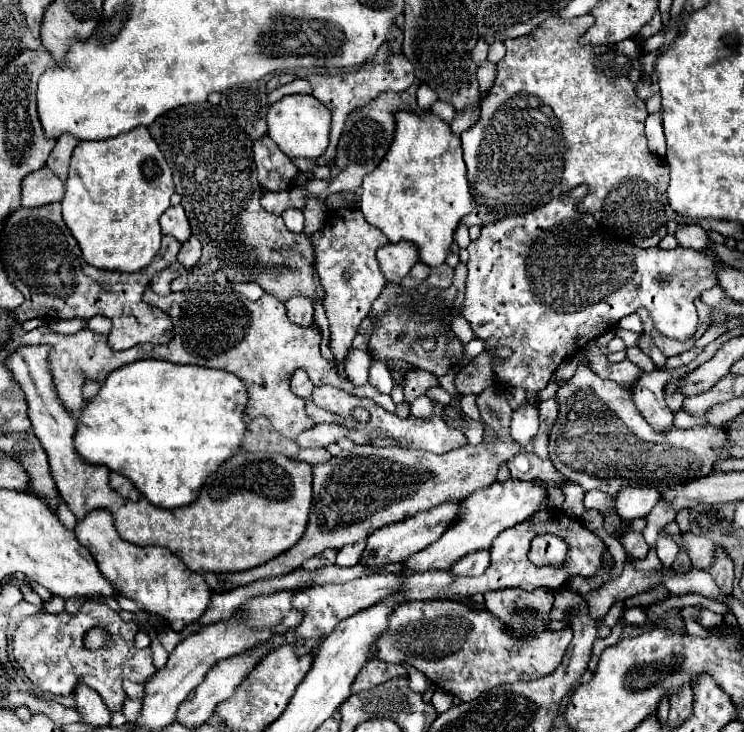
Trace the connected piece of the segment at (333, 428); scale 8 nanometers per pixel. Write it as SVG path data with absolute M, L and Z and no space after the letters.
M330 423L330 425L314 425L310 427L310 431L304 431L296 443L306 449L306 447L328 447L332 443L336 443L340 437L348 437L352 433L352 429L340 427L338 423Z

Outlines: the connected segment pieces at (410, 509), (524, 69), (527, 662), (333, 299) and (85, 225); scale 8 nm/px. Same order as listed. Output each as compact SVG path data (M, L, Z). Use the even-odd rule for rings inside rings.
M500 387L484 389L476 397L476 405L484 423L498 435L498 441L494 445L468 444L444 455L398 447L378 449L372 445L358 445L354 451L342 451L340 457L332 457L324 465L314 465L314 499L304 537L290 551L286 551L286 555L278 555L278 559L272 559L262 567L224 577L236 585L246 585L262 577L290 573L298 569L304 559L314 557L328 547L340 549L342 545L364 541L364 537L384 525L404 521L418 511L428 511L442 503L458 502L470 491L494 483L500 463L508 461L520 451L518 443L510 439L508 431L513 409L508 405L506 395Z
M554 15L550 19L546 19L544 23L540 23L530 35L518 37L518 39L506 39L506 57L502 61L498 61L498 77L494 81L494 87L490 89L490 93L486 93L486 97L480 101L480 119L474 127L470 127L468 131L464 131L460 135L462 141L462 151L464 151L464 161L468 167L468 181L472 187L472 197L474 197L474 209L470 215L466 215L462 219L464 225L488 225L494 223L506 215L522 215L528 213L540 205L544 205L553 198L574 189L576 185L584 183L590 187L590 193L580 201L578 211L586 211L596 215L596 221L600 225L604 225L606 229L610 229L614 235L618 235L620 239L648 249L648 247L656 247L658 241L666 235L666 223L668 221L678 221L678 223L686 223L686 217L680 217L676 211L672 211L672 207L668 205L668 195L666 195L666 187L668 187L668 167L662 159L658 159L656 155L652 155L652 151L646 145L646 135L644 135L644 119L648 115L646 105L642 99L638 99L636 95L636 85L640 81L640 45L633 39L625 39L616 45L610 47L598 47L598 45L580 45L578 39L580 35L586 33L588 27L594 25L594 17L592 15L584 15L584 17L574 17L574 19L564 19L560 15Z
M430 601L430 603L402 603L390 613L390 627L388 631L378 639L378 645L374 647L372 655L380 657L382 661L390 663L410 663L418 671L422 671L430 681L436 683L438 689L458 697L460 701L476 699L482 691L488 691L496 685L504 683L516 683L516 681L530 681L544 677L552 673L560 661L562 655L572 641L572 631L544 631L536 635L534 639L512 639L510 633L504 629L504 625L488 611L470 609L464 603L456 601Z
M340 209L340 211L330 213L326 225L312 237L312 241L314 241L314 255L318 259L318 277L320 277L322 289L326 291L322 305L326 309L326 315L328 315L328 321L330 321L328 347L334 353L334 367L338 369L338 367L344 365L344 359L348 357L348 353L352 349L352 341L360 331L360 323L370 313L372 301L376 301L376 297L380 295L380 291L386 285L386 279L384 279L384 275L382 275L380 267L378 267L378 261L376 261L376 249L386 245L388 239L386 239L386 235L382 235L382 231L378 231L378 227L366 223L362 211L358 211L358 209ZM346 271L350 271L350 281L344 281Z
M136 127L128 133L104 141L80 141L74 149L70 175L64 187L66 193L62 199L62 217L66 227L78 241L86 263L104 271L138 273L154 259L162 239L158 219L170 207L174 183L172 169L146 127Z

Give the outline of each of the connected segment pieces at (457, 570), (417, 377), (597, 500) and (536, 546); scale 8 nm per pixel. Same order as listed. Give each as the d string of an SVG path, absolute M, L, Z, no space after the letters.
M480 551L480 553L474 553L474 555L468 555L468 557L462 557L458 563L452 565L450 569L450 575L458 575L458 577L478 577L486 571L490 563L490 557L488 557L488 551Z
M416 369L414 373L406 373L404 381L402 381L402 393L404 393L404 401L412 403L414 399L418 399L420 395L426 395L432 387L440 387L438 379L424 371L424 369Z
M596 489L585 493L583 503L586 509L596 509L601 513L609 508L615 509L615 499Z
M536 535L530 543L528 559L536 567L562 567L568 549L568 543L558 535Z

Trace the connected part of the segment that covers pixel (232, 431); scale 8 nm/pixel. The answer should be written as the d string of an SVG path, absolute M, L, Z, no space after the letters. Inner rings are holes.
M134 361L112 371L100 387L100 393L84 405L78 417L74 437L76 451L92 465L106 465L128 477L134 487L156 507L176 509L194 503L210 473L218 471L224 459L240 451L246 435L244 407L248 401L246 385L220 369L202 369L198 365L174 365L166 361Z

